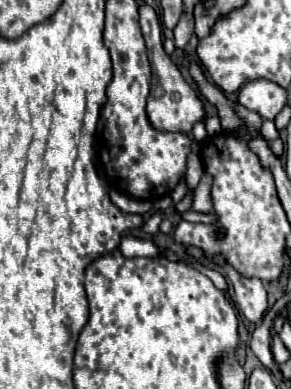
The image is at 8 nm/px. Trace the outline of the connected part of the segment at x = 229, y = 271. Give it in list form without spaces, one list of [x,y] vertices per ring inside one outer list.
[[[224,263],[224,273],[234,285],[236,291],[236,305],[238,311],[252,323],[260,321],[262,315],[268,309],[268,299],[266,299],[266,283],[260,279],[248,279],[242,277],[230,263]]]

